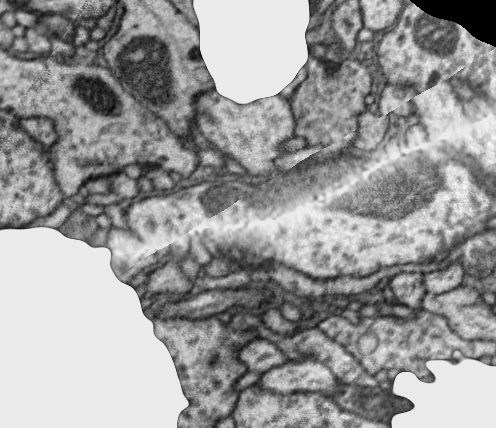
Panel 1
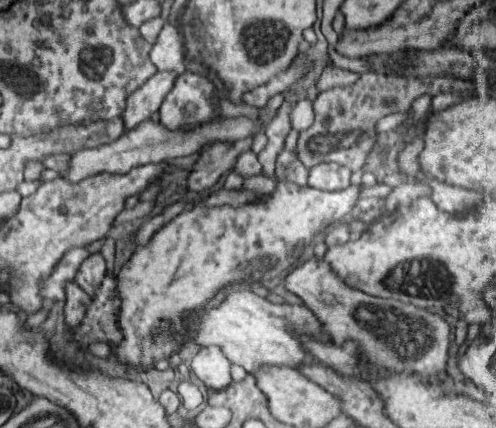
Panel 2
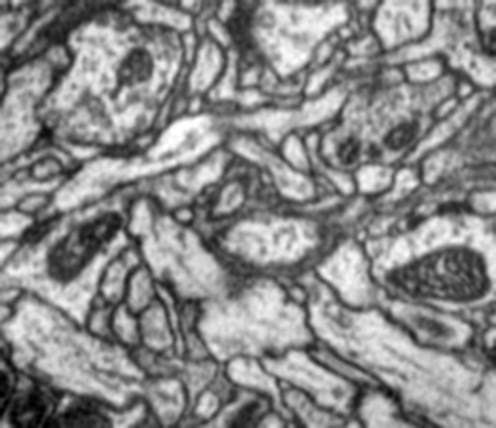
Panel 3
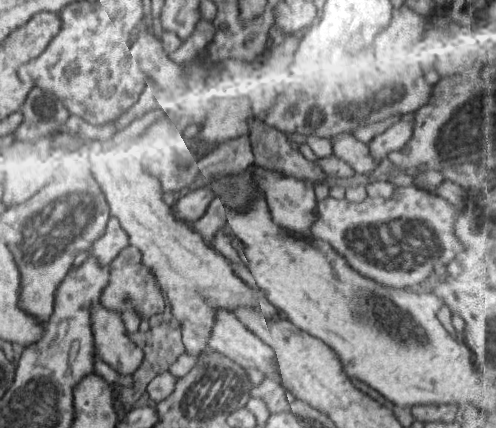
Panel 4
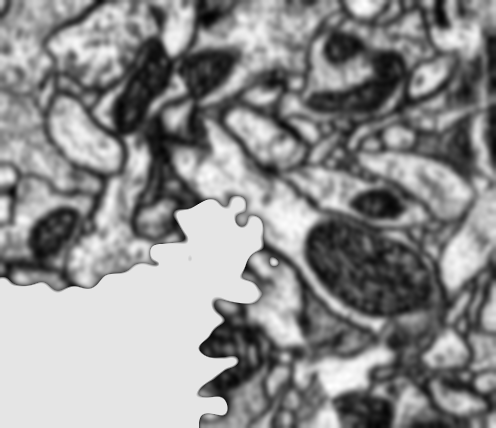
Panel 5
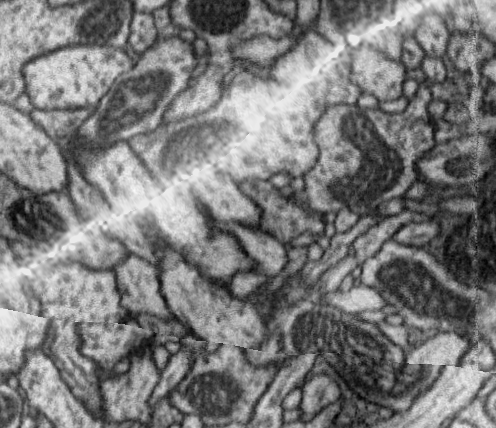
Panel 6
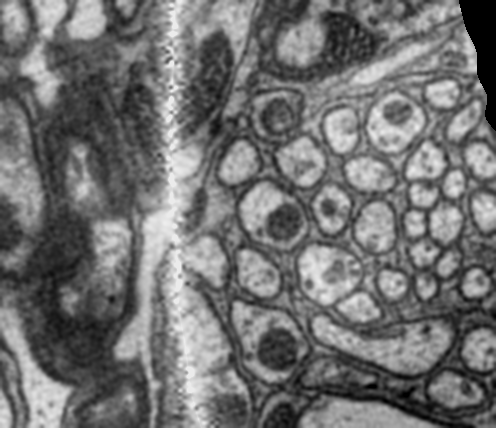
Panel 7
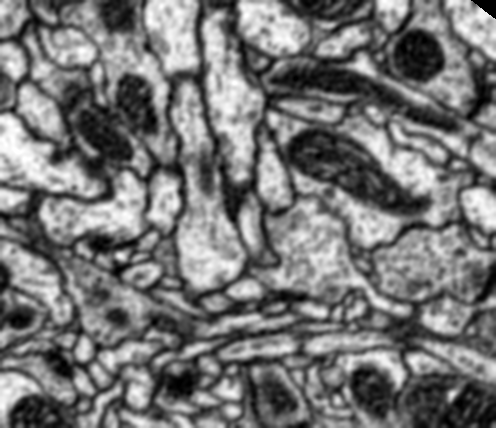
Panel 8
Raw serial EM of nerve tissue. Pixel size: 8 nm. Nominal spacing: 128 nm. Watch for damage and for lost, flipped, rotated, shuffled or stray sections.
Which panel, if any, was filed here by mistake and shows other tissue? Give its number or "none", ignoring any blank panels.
7

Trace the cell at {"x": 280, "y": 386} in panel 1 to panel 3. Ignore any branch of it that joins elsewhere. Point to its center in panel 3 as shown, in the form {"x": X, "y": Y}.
{"x": 209, "y": 66}

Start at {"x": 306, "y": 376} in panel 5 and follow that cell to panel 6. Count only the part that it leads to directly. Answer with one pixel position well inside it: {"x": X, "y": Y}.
{"x": 321, "y": 391}

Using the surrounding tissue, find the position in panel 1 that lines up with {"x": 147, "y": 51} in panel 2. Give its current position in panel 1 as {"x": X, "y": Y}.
{"x": 239, "y": 420}

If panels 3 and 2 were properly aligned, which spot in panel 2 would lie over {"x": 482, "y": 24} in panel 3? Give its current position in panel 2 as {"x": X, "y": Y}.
{"x": 450, "y": 29}

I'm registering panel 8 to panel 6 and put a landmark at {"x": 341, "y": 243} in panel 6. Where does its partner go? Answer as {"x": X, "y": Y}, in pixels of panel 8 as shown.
{"x": 347, "y": 315}

